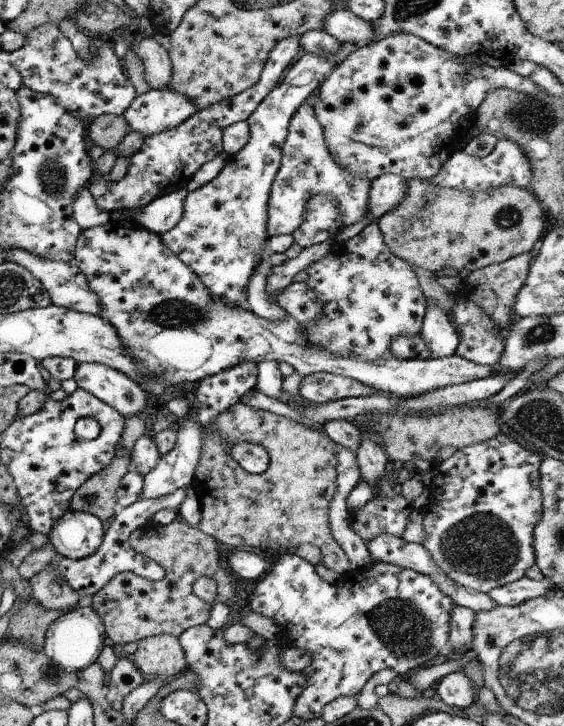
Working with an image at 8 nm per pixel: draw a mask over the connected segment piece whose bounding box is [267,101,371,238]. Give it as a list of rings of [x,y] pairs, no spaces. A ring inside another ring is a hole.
[[[304,101],[290,119],[288,134],[282,145],[281,163],[269,192],[267,236],[291,235],[302,222],[307,200],[316,193],[328,193],[339,200],[339,217],[343,226],[358,222],[367,215],[370,187],[368,179],[356,177],[333,159],[313,106]]]

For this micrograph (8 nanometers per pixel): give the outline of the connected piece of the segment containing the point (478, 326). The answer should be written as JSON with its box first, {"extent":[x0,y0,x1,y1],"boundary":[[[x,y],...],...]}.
{"extent":[454,299,505,365],"boundary":[[[456,299],[454,328],[459,334],[457,354],[481,365],[498,364],[505,349],[503,331],[474,301]]]}

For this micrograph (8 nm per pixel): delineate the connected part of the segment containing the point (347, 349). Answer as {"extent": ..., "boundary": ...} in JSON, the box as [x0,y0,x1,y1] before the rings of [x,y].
{"extent":[298,222,428,361],"boundary":[[[378,222],[366,225],[356,236],[348,239],[345,243],[337,242],[326,256],[313,262],[310,266],[307,266],[305,270],[308,273],[308,280],[306,280],[305,283],[312,288],[319,298],[319,301],[323,304],[323,313],[313,323],[302,326],[298,324],[298,326],[301,328],[301,334],[305,337],[307,342],[316,349],[326,349],[337,357],[360,357],[361,359],[369,361],[392,359],[394,356],[390,350],[390,345],[396,337],[399,337],[400,335],[410,335],[412,337],[421,331],[428,304],[427,298],[419,287],[419,282],[412,266],[389,250],[388,245],[384,242],[383,234],[381,233]]]}

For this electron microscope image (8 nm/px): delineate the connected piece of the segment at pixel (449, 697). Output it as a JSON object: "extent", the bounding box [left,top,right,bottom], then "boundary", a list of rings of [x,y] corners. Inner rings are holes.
{"extent":[436,671,479,709],"boundary":[[[462,671],[447,674],[437,683],[436,692],[448,706],[464,709],[477,702],[479,690],[475,682]]]}

